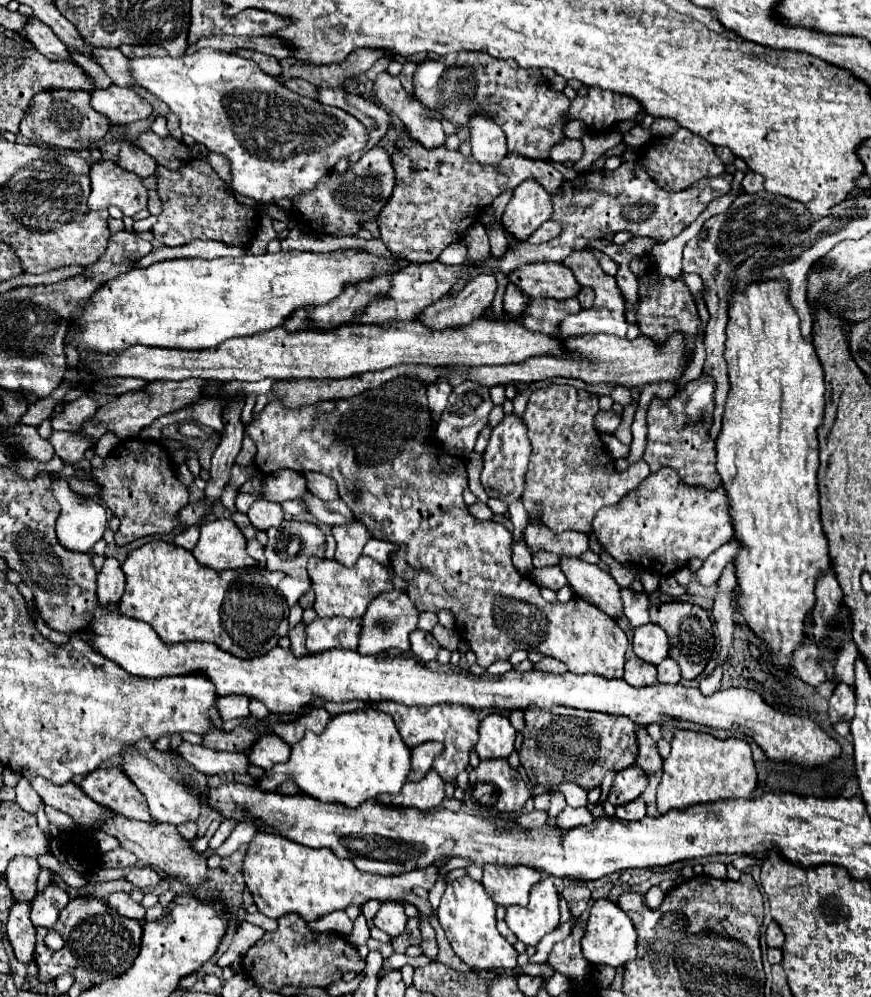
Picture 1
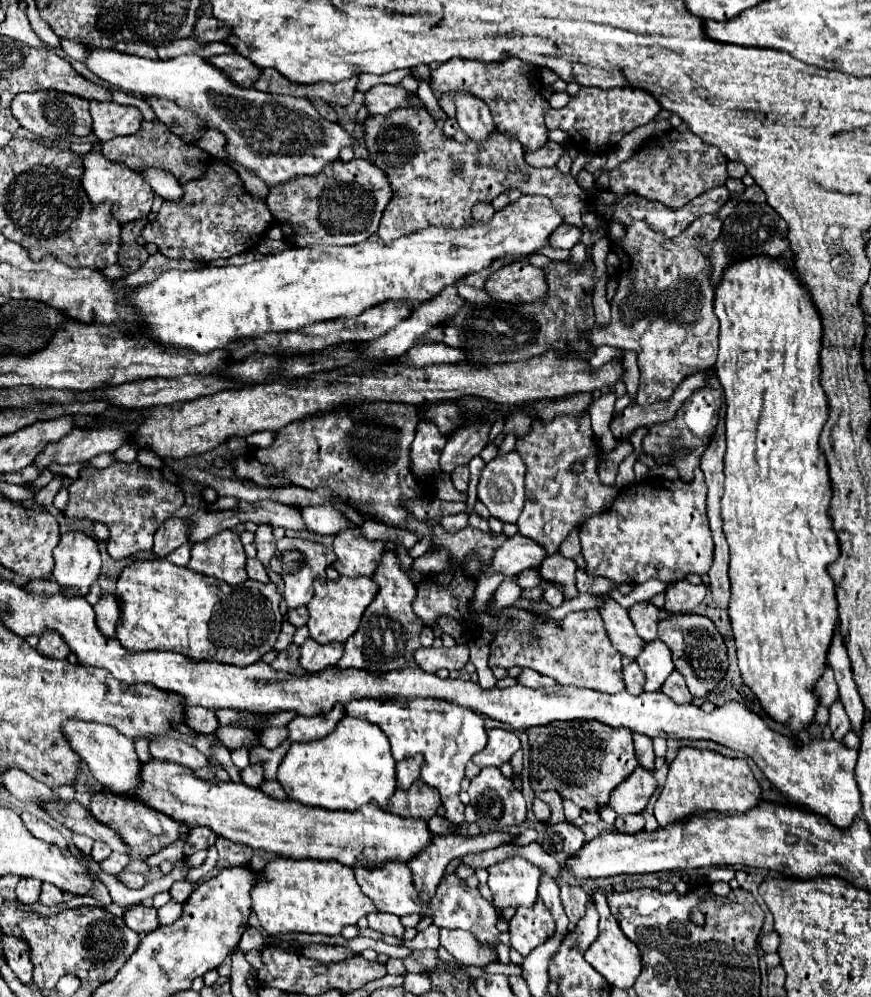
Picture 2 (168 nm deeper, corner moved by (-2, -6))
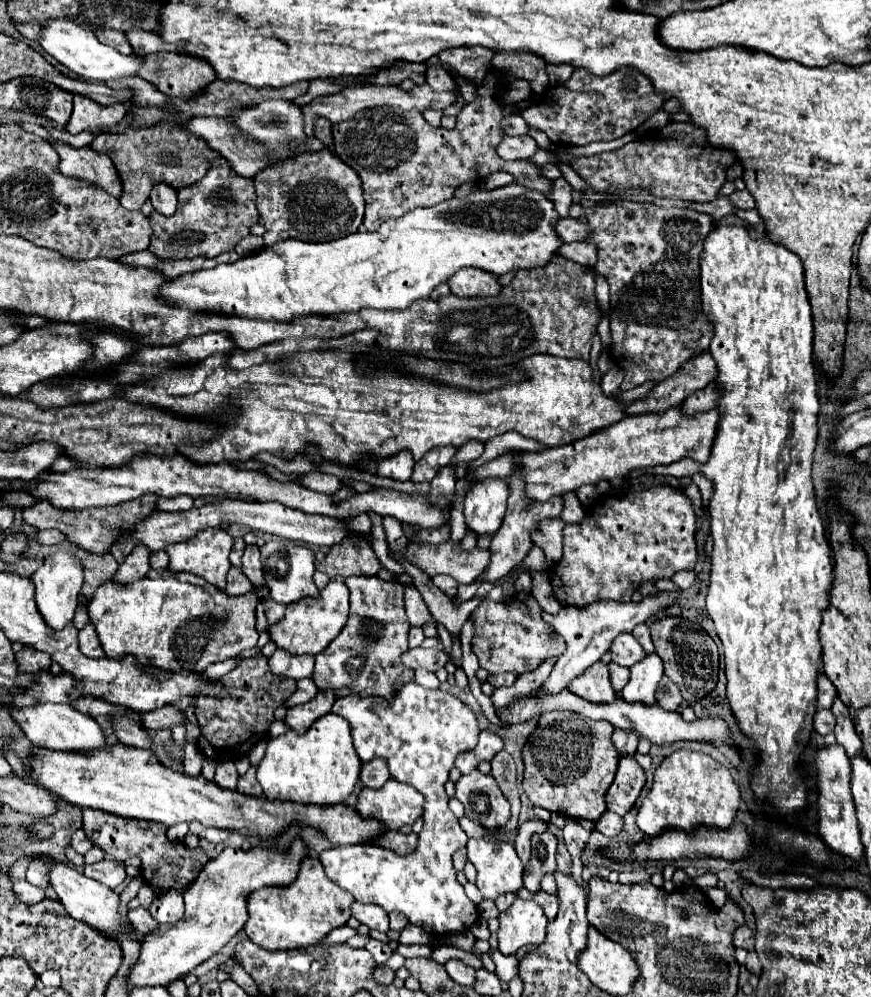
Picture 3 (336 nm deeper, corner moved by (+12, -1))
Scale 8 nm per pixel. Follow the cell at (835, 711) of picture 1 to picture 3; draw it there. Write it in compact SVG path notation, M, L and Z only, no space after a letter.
M828 709L816 711L816 715L814 715L814 729L816 729L816 733L826 735L826 733L830 733L834 729L834 725L836 725L836 719L834 719L834 715Z

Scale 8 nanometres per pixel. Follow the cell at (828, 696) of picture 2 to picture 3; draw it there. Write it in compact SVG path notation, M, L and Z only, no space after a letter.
M822 673L818 677L818 709L830 709L834 697L836 697L836 689L830 683L830 679Z

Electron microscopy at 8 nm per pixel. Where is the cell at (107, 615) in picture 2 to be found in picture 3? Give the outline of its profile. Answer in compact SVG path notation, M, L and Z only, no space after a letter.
M88 623L88 625L80 631L80 635L78 635L78 645L80 645L80 649L82 649L82 653L84 653L86 657L94 657L94 659L104 657L102 647L100 647L100 643L98 643L98 637L96 637L96 631L94 631L94 625L92 625L92 623Z

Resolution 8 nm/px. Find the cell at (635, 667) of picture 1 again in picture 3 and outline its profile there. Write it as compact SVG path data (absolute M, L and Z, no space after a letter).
M610 663L608 669L610 669L610 681L612 681L612 687L614 687L616 693L620 693L620 691L624 689L626 681L630 679L630 671L628 671L626 667L616 665L616 663Z

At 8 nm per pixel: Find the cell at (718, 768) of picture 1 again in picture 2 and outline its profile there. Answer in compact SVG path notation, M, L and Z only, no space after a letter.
M684 746L670 764L666 784L656 800L654 816L660 826L688 818L696 812L746 812L760 802L760 786L744 758L726 758L718 752Z

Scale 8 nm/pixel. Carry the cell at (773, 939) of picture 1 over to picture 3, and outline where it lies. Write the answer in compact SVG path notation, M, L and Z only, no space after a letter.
M740 925L736 931L734 931L734 947L742 947L746 951L752 951L754 949L754 933L746 927L746 925Z

